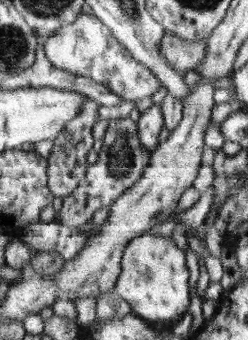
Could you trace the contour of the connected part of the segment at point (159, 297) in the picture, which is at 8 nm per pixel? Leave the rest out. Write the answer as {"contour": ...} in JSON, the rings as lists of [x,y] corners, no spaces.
{"contour":[[[156,234],[132,239],[121,261],[121,274],[113,291],[125,299],[135,315],[149,321],[174,321],[188,303],[188,269],[184,265],[184,253],[168,239]]]}

